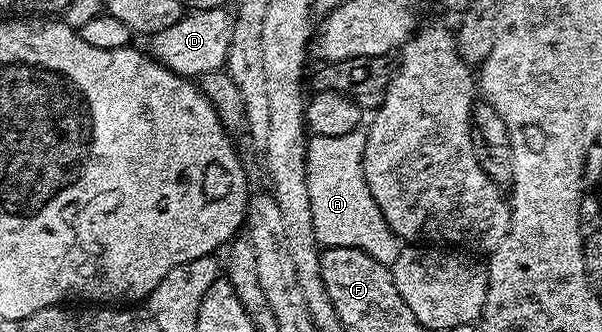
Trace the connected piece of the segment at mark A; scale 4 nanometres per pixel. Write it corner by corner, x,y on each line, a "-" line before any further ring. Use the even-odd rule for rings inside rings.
361,129
343,133
343,137
308,140
305,167
309,171
315,237
322,248
354,247
375,257
375,261
391,265
397,260
399,240
369,192
361,164
364,148
365,131

